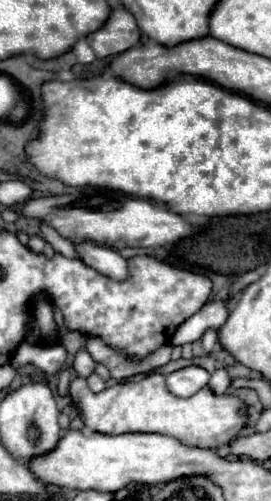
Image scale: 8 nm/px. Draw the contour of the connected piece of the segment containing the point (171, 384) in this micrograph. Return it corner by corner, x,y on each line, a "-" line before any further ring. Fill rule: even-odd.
186,367
166,377
166,387
176,397
192,397
196,391
204,389
210,381
210,373
202,367

